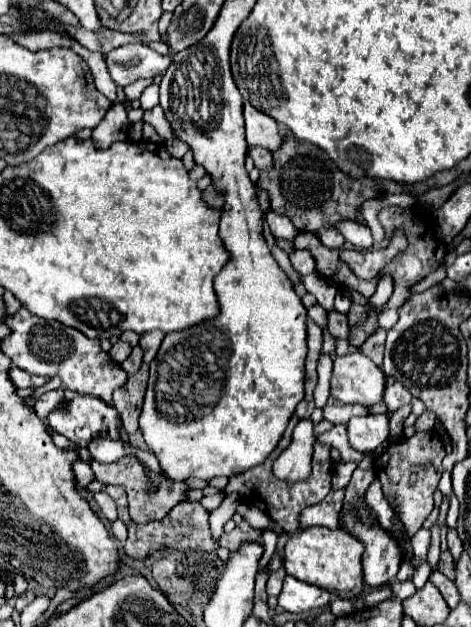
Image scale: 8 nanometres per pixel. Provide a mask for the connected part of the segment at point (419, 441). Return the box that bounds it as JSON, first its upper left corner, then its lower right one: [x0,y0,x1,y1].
[375,430,445,538]

